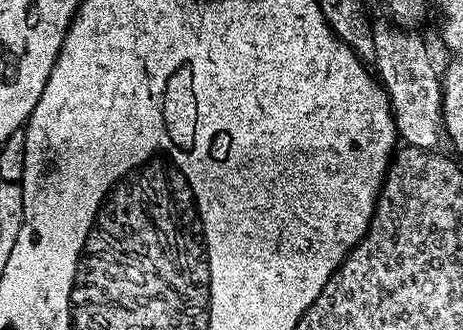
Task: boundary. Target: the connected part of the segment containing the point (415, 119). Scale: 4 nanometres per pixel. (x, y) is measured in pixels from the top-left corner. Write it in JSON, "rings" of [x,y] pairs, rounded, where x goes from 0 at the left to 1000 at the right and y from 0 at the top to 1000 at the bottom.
{"rings":[[[814,58],[803,76],[808,103],[808,218],[823,255],[829,279],[838,291],[838,306],[847,324],[847,355],[855,373],[855,409],[883,448],[920,448],[942,455],[952,445],[959,397],[959,324],[955,321],[955,252],[952,221],[942,218],[933,197],[933,170],[924,161],[924,133],[911,112],[903,109],[894,91],[866,91],[844,58]]]}

